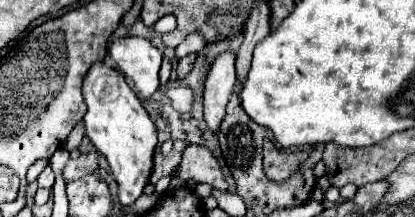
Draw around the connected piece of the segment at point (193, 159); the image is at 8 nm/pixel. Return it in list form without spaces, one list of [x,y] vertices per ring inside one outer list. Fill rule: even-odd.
[[[188,146],[182,156],[182,164],[176,170],[176,176],[182,182],[196,180],[196,182],[208,182],[218,192],[226,192],[228,184],[224,180],[224,174],[220,170],[220,164],[216,162],[214,154],[204,146]]]

